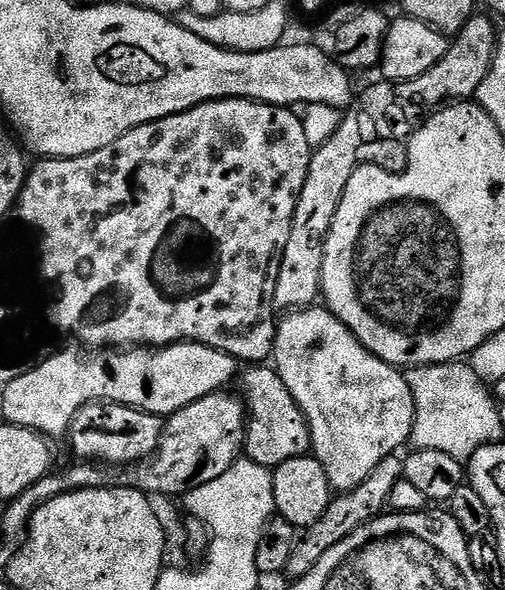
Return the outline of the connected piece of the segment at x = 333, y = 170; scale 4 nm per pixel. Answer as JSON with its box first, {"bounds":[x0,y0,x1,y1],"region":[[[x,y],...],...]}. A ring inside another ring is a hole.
{"bounds":[274,115,362,310],"region":[[[345,115],[338,130],[334,130],[334,135],[327,142],[322,142],[322,146],[312,153],[310,170],[306,174],[306,186],[302,186],[298,210],[294,210],[294,226],[290,226],[290,242],[286,242],[286,254],[282,254],[282,266],[278,270],[274,301],[277,309],[303,310],[313,307],[321,299],[324,243],[330,234],[334,214],[338,214],[342,194],[346,194],[346,182],[350,182],[350,174],[354,174],[358,167],[358,146],[362,146],[359,115]]]}

